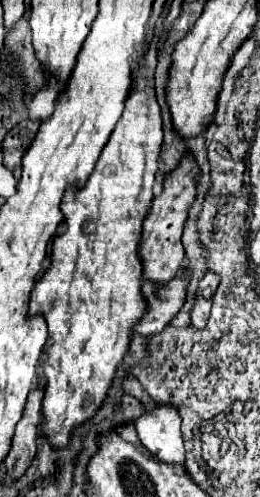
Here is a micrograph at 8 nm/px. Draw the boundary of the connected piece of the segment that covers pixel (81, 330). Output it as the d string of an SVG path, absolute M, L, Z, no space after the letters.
M153 40L135 70L135 86L125 102L123 116L119 118L109 142L105 144L93 172L89 174L83 186L71 184L65 190L61 212L65 216L65 230L53 242L53 264L45 272L45 276L37 282L31 292L29 312L43 314L49 326L49 338L45 342L45 362L43 362L43 376L47 380L45 386L45 400L43 400L43 416L45 422L41 424L43 436L57 448L63 448L71 440L73 426L87 420L99 404L103 402L115 366L123 360L131 328L137 322L137 316L147 308L141 304L141 284L143 284L143 268L137 256L137 242L141 238L141 224L151 208L153 202L153 184L157 174L157 158L163 142L161 132L161 112L155 100L153 90L153 68L155 68L155 52L157 40Z

